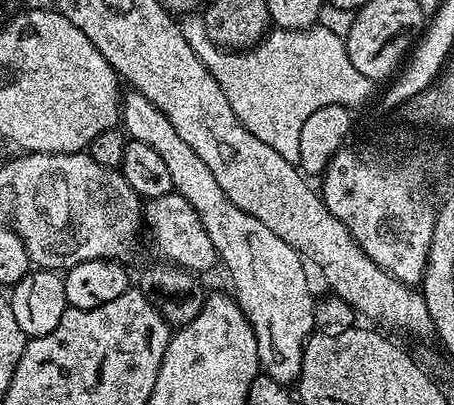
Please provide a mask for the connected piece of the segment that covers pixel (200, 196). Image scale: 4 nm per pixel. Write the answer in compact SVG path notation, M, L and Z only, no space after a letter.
M134 90L128 93L121 100L122 127L130 139L145 142L161 154L169 175L173 177L174 191L197 210L201 224L213 242L216 257L231 275L231 284L235 287L233 298L253 326L262 375L288 386L294 385L301 374L303 347L311 333L316 331L316 297L311 296L311 284L307 281L308 265L298 250L289 246L289 242L281 242L269 226L257 222L253 214L245 214L245 210L229 202L225 190L217 186L217 178L213 178L209 166L193 154L181 134L173 130L173 122L169 122L169 118L165 118L145 94Z

